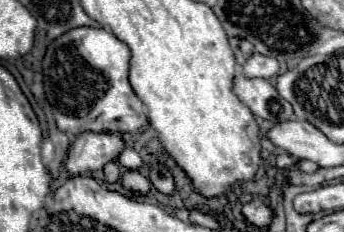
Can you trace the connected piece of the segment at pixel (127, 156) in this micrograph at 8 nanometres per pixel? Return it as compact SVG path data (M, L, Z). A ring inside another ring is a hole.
M125 148L125 150L121 152L121 156L119 156L119 164L125 166L127 170L141 170L141 168L145 166L143 158L141 158L135 150L131 150L131 148Z

